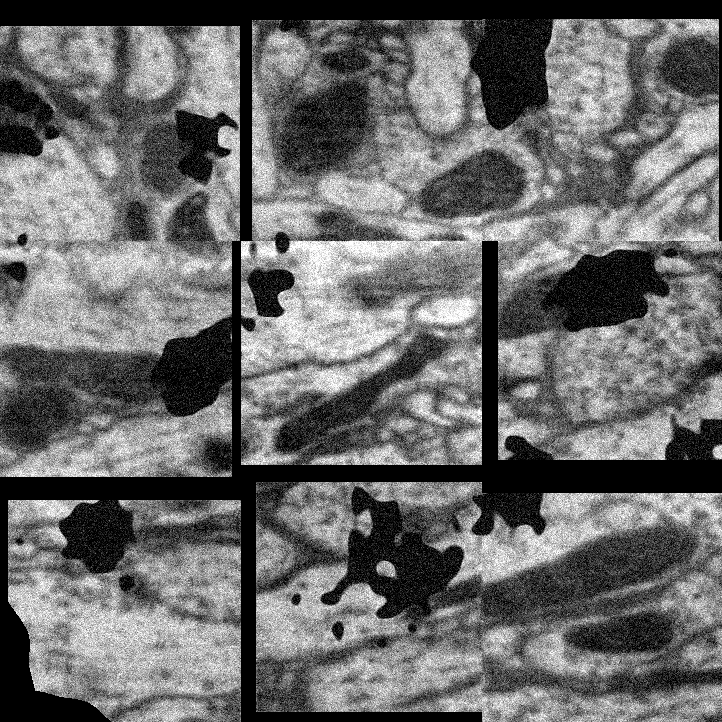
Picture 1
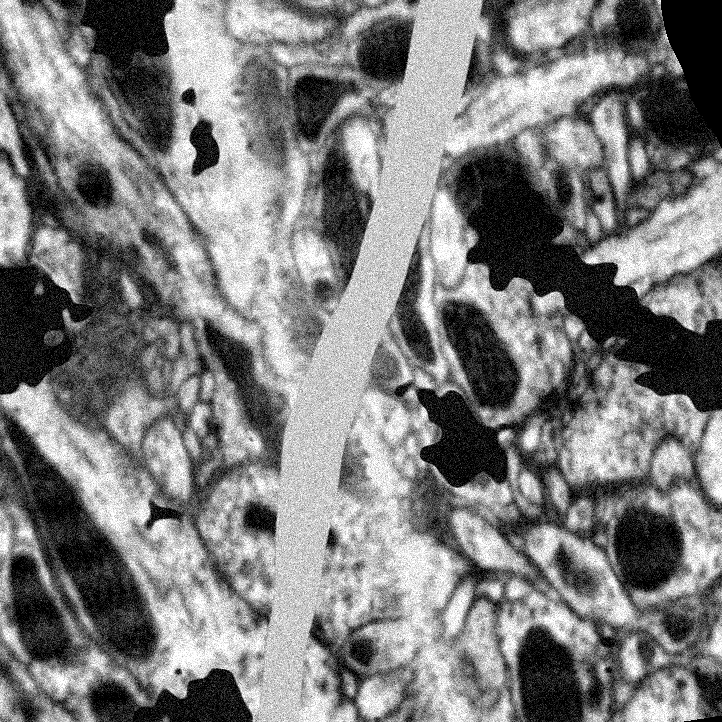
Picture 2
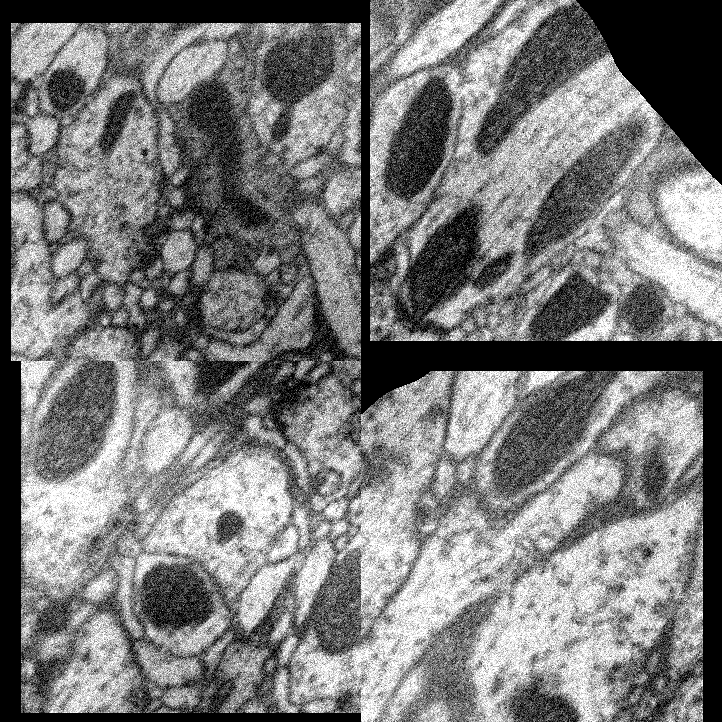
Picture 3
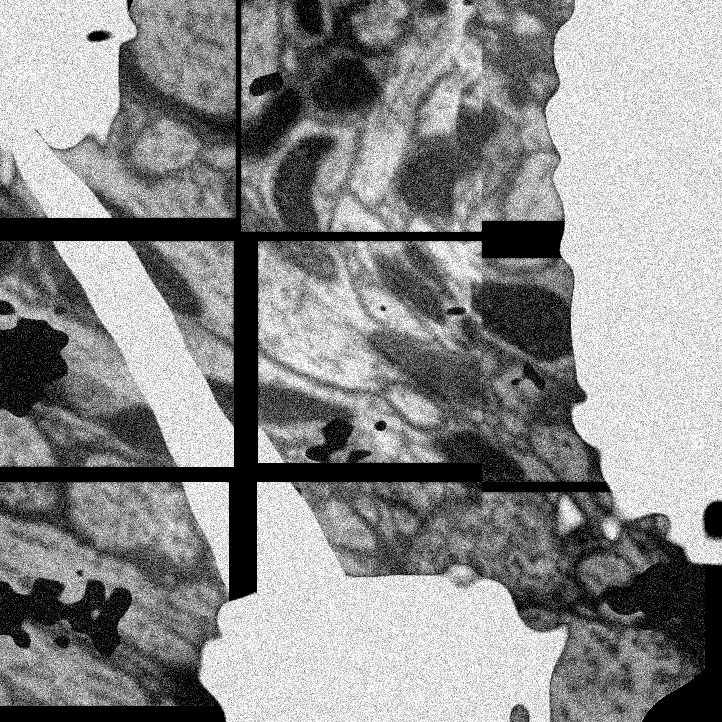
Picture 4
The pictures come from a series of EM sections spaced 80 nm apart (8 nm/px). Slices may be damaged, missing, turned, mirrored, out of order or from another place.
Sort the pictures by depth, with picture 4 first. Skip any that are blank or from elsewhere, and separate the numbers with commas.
4, 1, 2, 3

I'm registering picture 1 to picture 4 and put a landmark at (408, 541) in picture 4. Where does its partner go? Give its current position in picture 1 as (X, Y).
(545, 402)

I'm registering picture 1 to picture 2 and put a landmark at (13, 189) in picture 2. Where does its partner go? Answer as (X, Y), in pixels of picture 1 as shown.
(221, 557)

